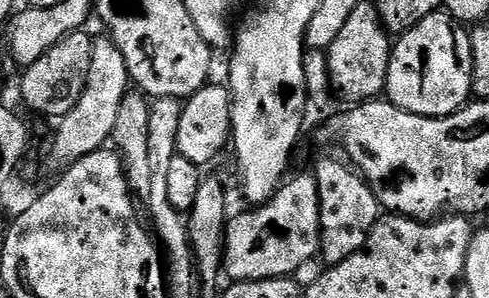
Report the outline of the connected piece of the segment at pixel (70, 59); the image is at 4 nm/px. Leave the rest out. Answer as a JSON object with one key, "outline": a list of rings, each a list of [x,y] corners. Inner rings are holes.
{"outline":[[[81,29],[70,33],[54,49],[50,49],[38,61],[34,61],[29,67],[23,68],[20,79],[20,95],[24,103],[32,111],[40,115],[49,115],[52,121],[64,118],[74,105],[82,97],[82,89],[86,89],[86,73],[90,73],[90,53],[92,52],[91,34]]]}

